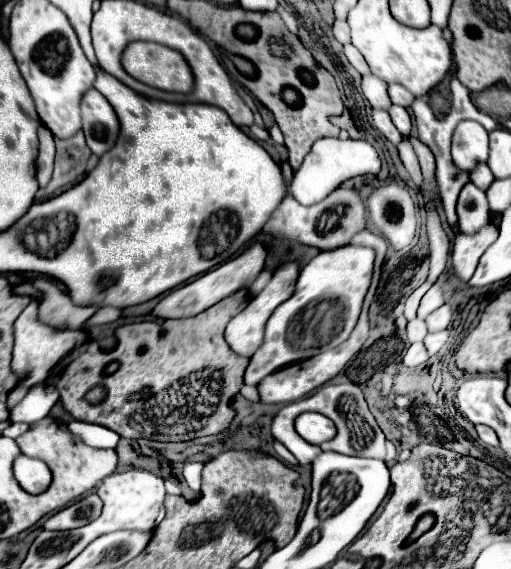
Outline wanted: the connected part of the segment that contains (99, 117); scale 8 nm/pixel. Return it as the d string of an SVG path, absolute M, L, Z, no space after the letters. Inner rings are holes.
M90 88L81 102L82 130L86 134L88 148L102 156L108 152L120 134L120 124L116 118L116 112L112 110L110 102L96 90Z

